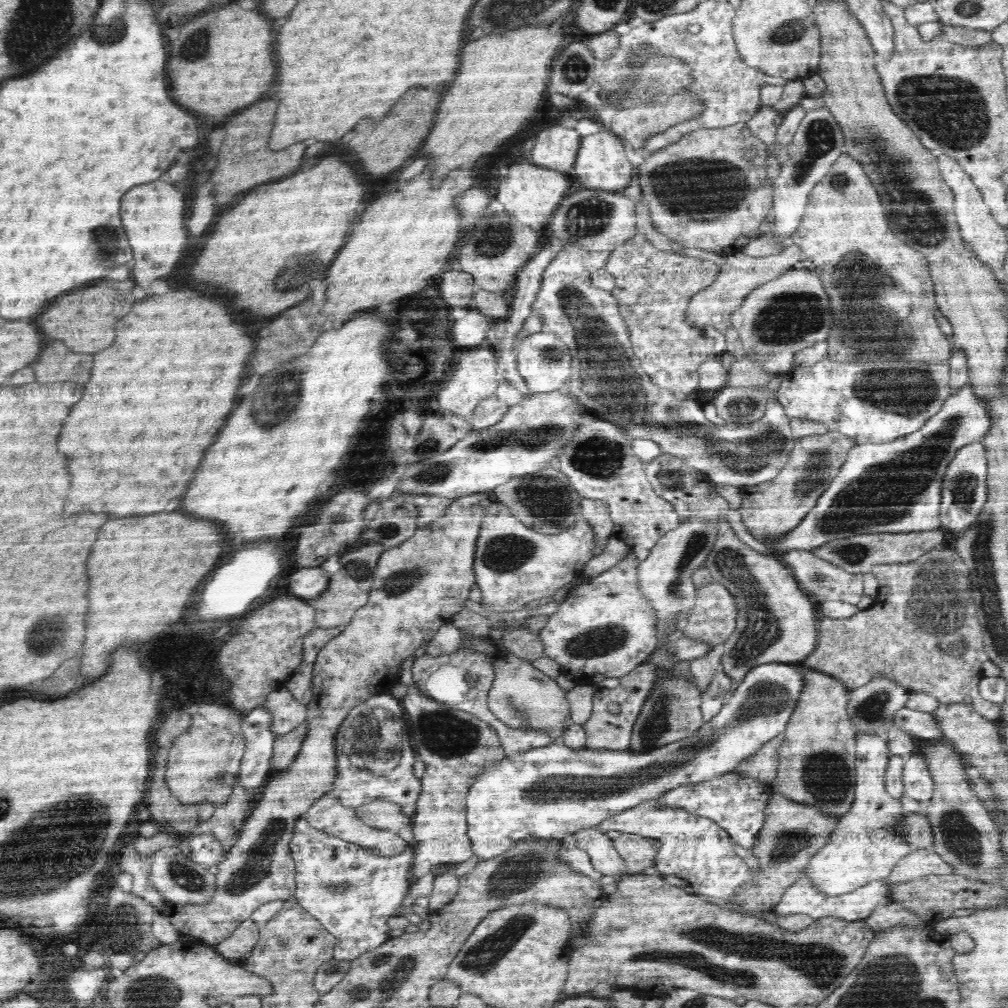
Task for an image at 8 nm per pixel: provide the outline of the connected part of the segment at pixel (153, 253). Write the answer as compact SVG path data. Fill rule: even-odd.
M162 180L136 186L128 190L128 194L124 194L120 216L128 234L130 248L134 252L136 266L132 276L138 288L144 288L152 284L156 278L162 278L168 272L172 272L174 264L182 256L182 248L188 240L188 232L184 228L184 198L186 196L182 192L176 192L170 184Z

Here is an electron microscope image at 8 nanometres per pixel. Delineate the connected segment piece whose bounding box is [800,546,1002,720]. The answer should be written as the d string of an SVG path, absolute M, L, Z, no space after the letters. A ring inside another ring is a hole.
M950 546L950 550L932 550L908 564L880 564L872 568L879 580L880 588L875 604L866 612L858 612L850 618L818 619L818 644L810 656L800 665L833 676L842 681L849 690L868 684L872 678L891 678L896 686L903 686L912 694L929 694L939 704L958 704L968 696L970 704L988 720L1002 716L1002 704L984 700L979 693L979 682L983 677L981 666L989 660L983 649L983 637L977 610L971 598L969 568L962 557Z

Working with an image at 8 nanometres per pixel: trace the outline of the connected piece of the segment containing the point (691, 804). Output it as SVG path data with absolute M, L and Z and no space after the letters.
M738 772L722 774L692 785L678 786L660 795L660 807L684 809L688 813L716 822L729 836L733 845L746 850L755 848L758 834L764 827L767 804L773 792L768 782L748 778Z

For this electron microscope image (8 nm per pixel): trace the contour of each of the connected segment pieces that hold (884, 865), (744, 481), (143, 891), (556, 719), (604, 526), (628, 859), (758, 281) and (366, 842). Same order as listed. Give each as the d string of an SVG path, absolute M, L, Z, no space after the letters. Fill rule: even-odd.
M856 733L856 794L852 808L842 816L828 846L818 850L802 876L812 879L813 887L826 896L852 894L860 886L888 879L900 860L913 849L896 835L896 826L906 816L902 802L892 798L885 787L889 763L887 740L872 733Z
M566 242L559 246L554 260L544 271L542 288L536 296L536 302L532 304L532 312L536 312L544 328L550 328L569 349L570 355L574 358L572 362L572 376L570 381L564 384L560 390L563 394L570 394L580 405L588 410L594 410L596 416L602 420L608 420L624 430L632 438L646 438L656 444L660 444L662 452L676 458L684 460L688 466L706 472L714 482L718 484L730 484L742 488L772 480L789 462L792 449L797 439L792 438L789 423L784 420L788 418L784 412L784 407L772 399L766 404L766 415L752 424L725 423L716 426L704 417L702 411L703 404L699 401L694 402L694 397L684 401L677 399L668 391L656 387L652 380L646 376L643 368L640 368L640 360L632 352L632 342L630 342L630 332L624 318L620 316L618 301L611 292L596 288L592 284L590 274L598 268L606 266L610 258L610 253L594 252L583 249L582 246ZM716 448L718 452L710 452Z
M129 843L126 848L122 848L120 869L132 875L133 886L131 893L148 901L156 910L162 910L168 903L156 889L149 885L150 868L152 868L151 855L141 856Z
M450 621L442 623L429 642L424 654L442 656L450 654L458 647L470 647L474 651L490 653L494 657L494 682L488 692L488 706L496 718L512 728L540 729L553 738L552 743L565 743L566 728L570 725L569 702L567 693L556 681L532 666L532 662L522 660L510 654L501 640L494 640L488 635L481 638L468 636Z
M583 497L581 500L581 518L588 521L588 525L592 525L594 533L596 533L596 548L594 548L594 556L599 555L606 546L610 536L614 532L614 523L612 522L608 503Z
M619 831L613 832L610 834L614 849L618 851L620 857L623 858L624 863L627 867L627 874L620 878L618 881L614 883L603 886L602 891L604 896L610 896L614 892L617 891L619 886L619 882L623 878L628 878L629 876L634 876L638 874L642 874L642 872L649 867L654 866L654 857L656 856L656 851L660 848L658 845L658 841L654 841L654 839L650 839L647 837L640 837L639 835L629 834L629 833L620 833Z
M792 242L792 246L787 246L786 250L773 255L772 257L754 258L740 251L731 251L726 257L726 262L721 265L720 276L716 278L716 282L698 292L688 302L688 320L692 322L692 326L714 326L720 332L724 332L730 326L731 314L739 308L743 300L758 286L770 282L780 276L783 272L792 268L806 265L804 252L799 246Z
M331 792L326 793L324 797L316 800L316 802L308 808L308 812L306 812L304 816L312 828L340 838L345 842L350 842L362 848L368 848L372 854L388 857L400 854L400 851L409 847L408 842L394 832L374 829L362 824L358 816L356 816L355 810L342 805L342 803L338 801L338 797L334 796Z

